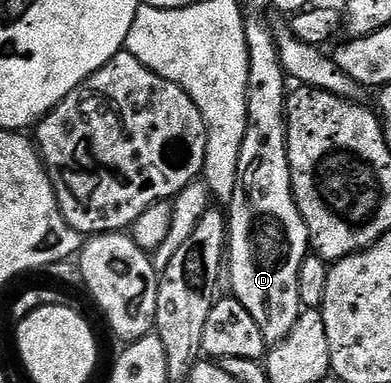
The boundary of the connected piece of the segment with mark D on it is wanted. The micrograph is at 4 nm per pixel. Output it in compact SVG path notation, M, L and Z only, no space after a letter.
M248 19L246 21L247 29L245 30L245 38L247 39L247 49L249 50L249 90L247 91L247 125L245 126L245 142L241 142L241 162L237 166L237 186L235 193L229 201L229 219L227 222L227 278L231 280L233 288L232 295L234 299L241 302L245 310L256 319L257 326L261 329L262 337L269 346L280 344L289 336L289 331L293 330L293 325L300 313L303 311L300 302L300 295L297 289L297 278L300 277L301 262L309 254L310 237L307 235L307 227L301 218L301 214L297 210L297 202L295 195L291 189L291 171L289 170L289 154L287 153L287 98L289 95L288 77L285 75L281 66L281 58L279 57L279 48L275 44L274 35L259 20Z

